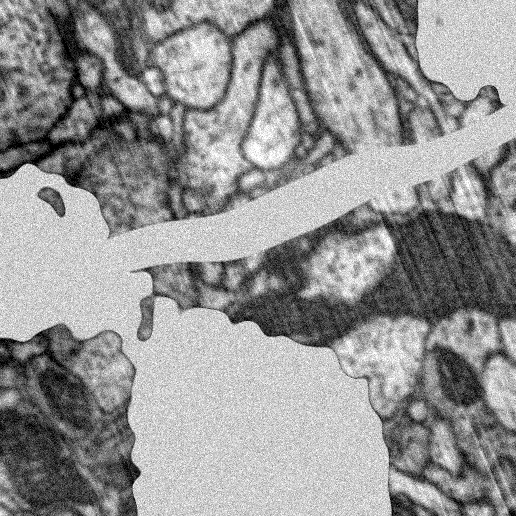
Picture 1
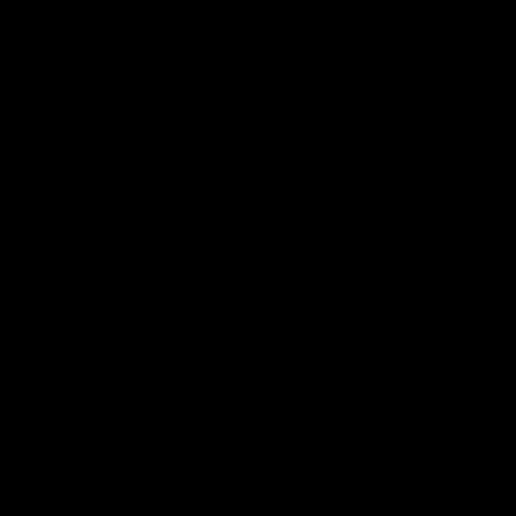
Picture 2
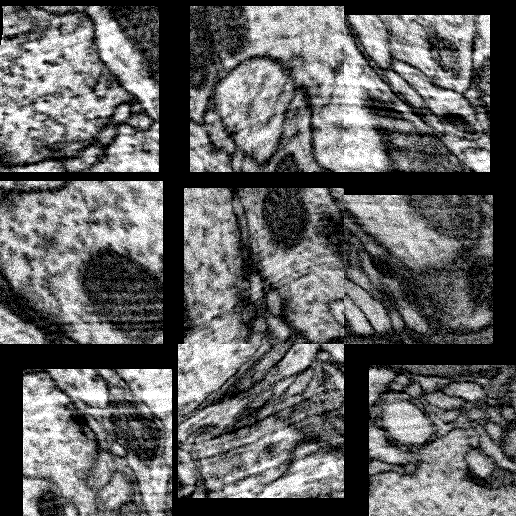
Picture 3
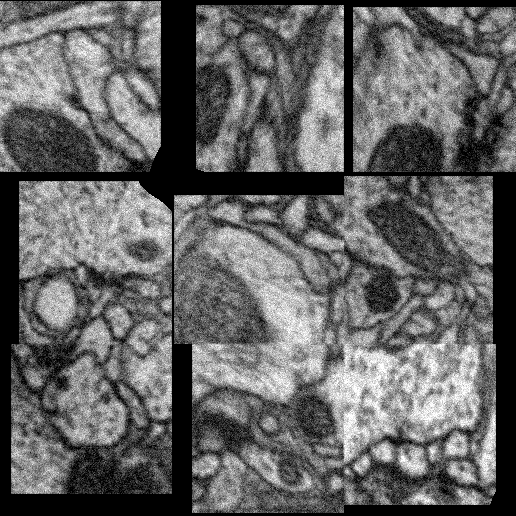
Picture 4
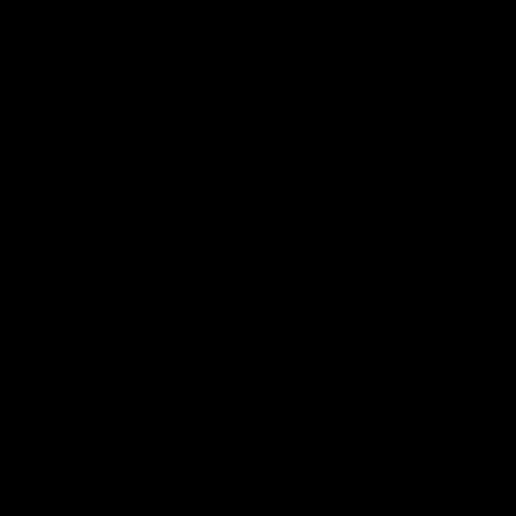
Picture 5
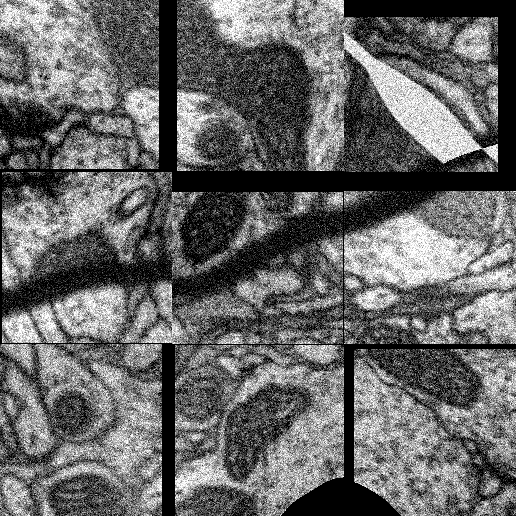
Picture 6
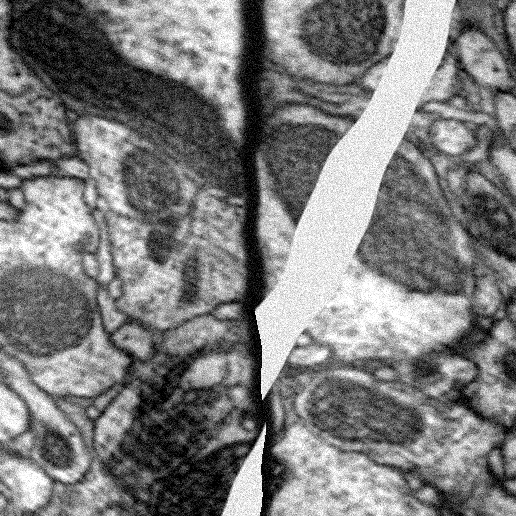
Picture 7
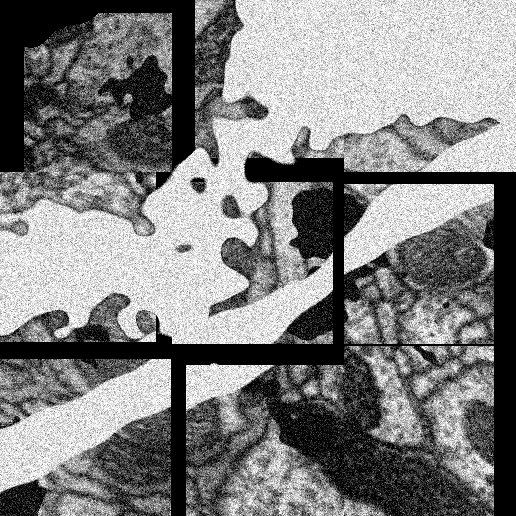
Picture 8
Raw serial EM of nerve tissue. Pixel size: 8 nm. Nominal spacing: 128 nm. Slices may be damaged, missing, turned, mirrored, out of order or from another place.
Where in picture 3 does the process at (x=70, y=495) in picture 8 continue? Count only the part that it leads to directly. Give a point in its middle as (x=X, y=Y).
(x=441, y=102)

